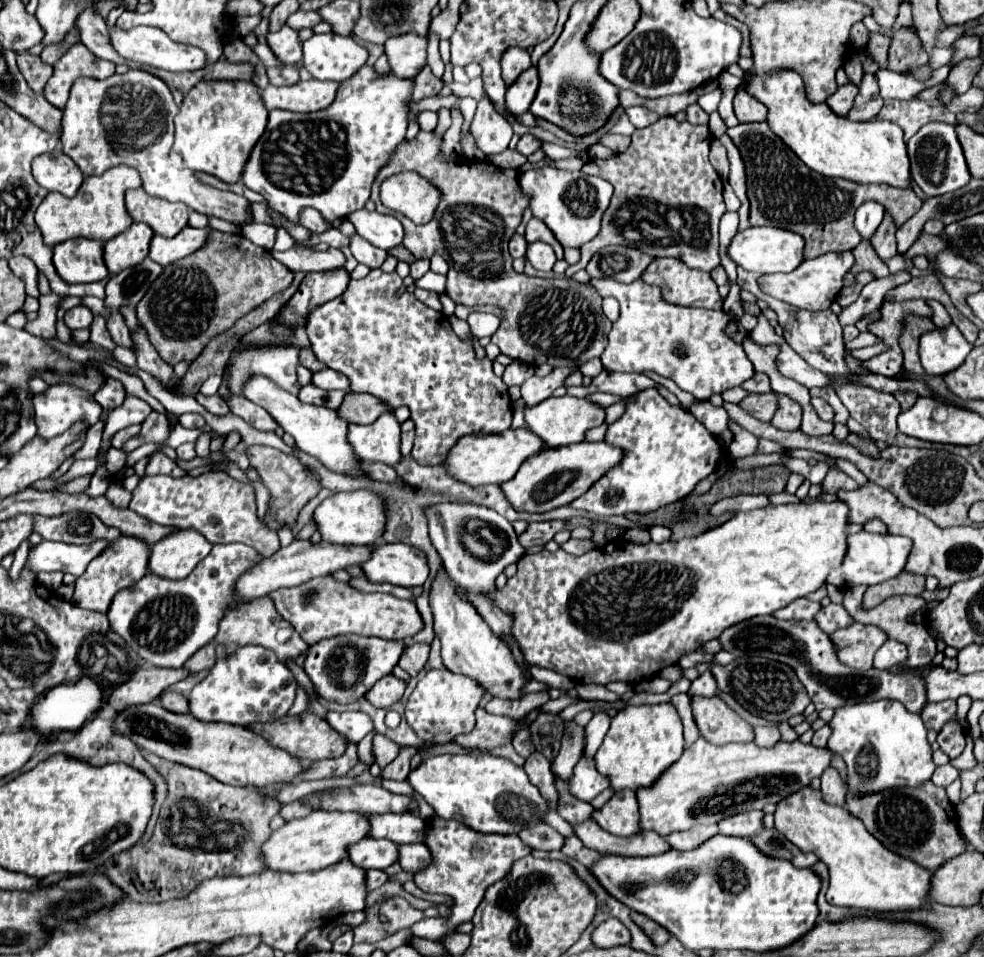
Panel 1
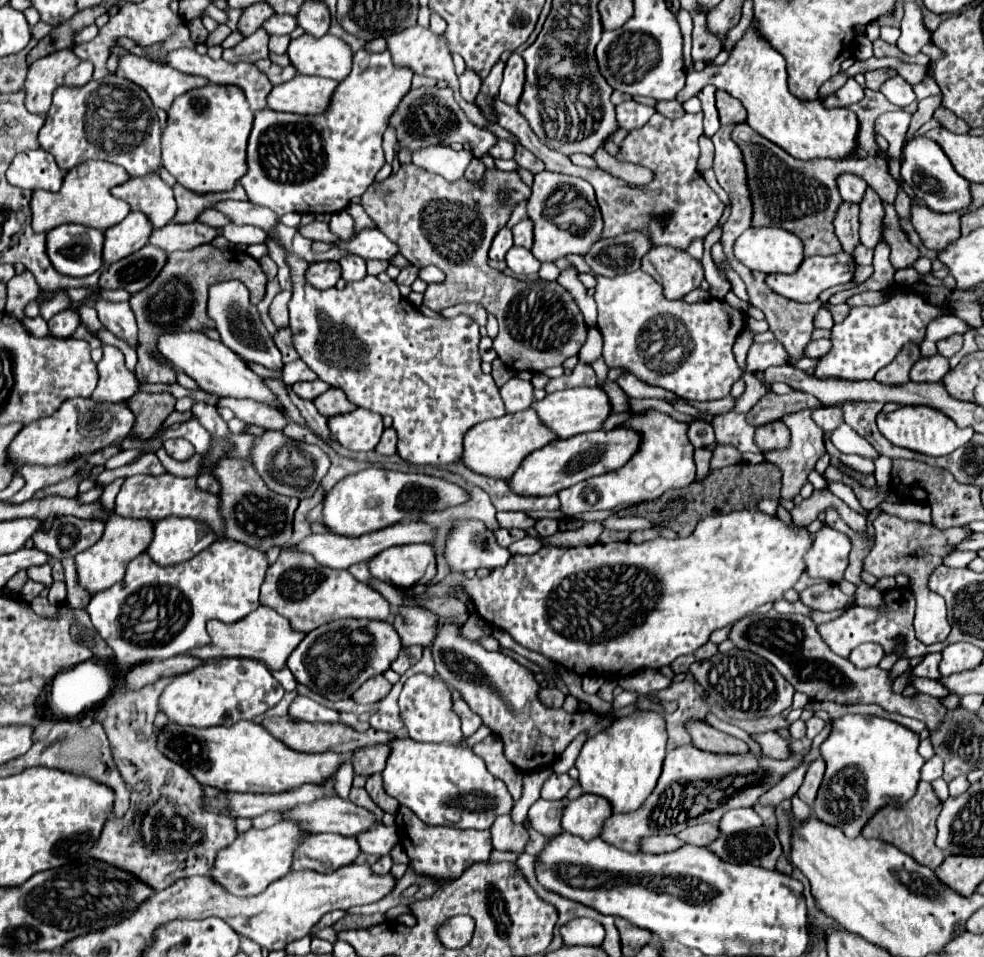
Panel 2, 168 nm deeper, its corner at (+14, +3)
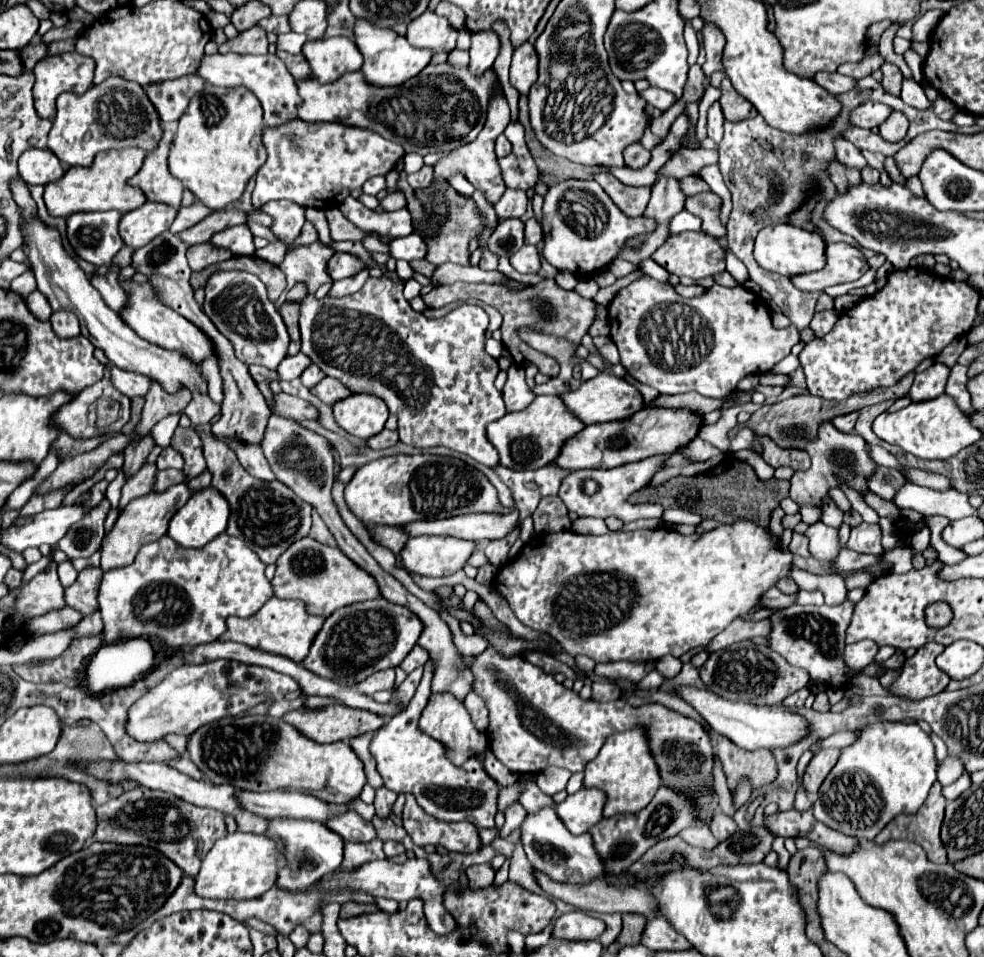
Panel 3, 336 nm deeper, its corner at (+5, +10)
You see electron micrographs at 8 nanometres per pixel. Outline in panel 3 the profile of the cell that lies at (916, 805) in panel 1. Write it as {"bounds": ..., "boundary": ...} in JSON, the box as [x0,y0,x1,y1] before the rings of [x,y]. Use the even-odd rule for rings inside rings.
{"bounds":[875,781,947,863],"boundary":[[[935,781],[921,811],[915,815],[895,817],[895,821],[887,823],[885,829],[879,833],[879,837],[875,837],[875,843],[887,843],[889,839],[913,841],[925,849],[925,853],[931,861],[945,863],[947,851],[939,837],[939,829],[943,823],[943,811],[945,811],[947,799],[943,797],[941,789],[943,789],[943,785],[939,781]]]}

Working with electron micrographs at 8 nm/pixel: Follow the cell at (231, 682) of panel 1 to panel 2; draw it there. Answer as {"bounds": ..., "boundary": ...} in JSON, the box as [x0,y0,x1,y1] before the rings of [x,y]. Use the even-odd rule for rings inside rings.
{"bounds":[158,658,284,726],"boundary":[[[222,658],[206,662],[188,674],[176,676],[162,696],[158,698],[158,710],[164,712],[170,722],[180,726],[230,726],[238,720],[252,720],[276,706],[284,696],[284,688],[274,680],[270,670],[256,660]]]}

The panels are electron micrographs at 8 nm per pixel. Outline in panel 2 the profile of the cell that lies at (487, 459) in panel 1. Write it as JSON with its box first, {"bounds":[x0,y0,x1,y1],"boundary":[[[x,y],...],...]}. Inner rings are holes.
{"bounds":[462,408,558,478],"boundary":[[[532,408],[522,410],[518,414],[504,414],[502,418],[480,422],[478,426],[470,428],[470,432],[466,432],[462,462],[470,470],[480,472],[484,476],[502,474],[502,478],[510,478],[510,476],[514,476],[514,472],[520,468],[522,460],[528,454],[532,454],[534,450],[546,446],[548,442],[552,442],[556,438],[558,436],[554,436],[554,432],[550,432],[550,428],[544,428],[542,420],[538,420],[538,414],[534,414]]]}

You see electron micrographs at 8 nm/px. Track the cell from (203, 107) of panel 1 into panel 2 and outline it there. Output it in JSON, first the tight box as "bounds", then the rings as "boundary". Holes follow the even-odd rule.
{"bounds":[162,84,254,194],"boundary":[[[208,84],[178,96],[162,132],[164,168],[194,194],[228,192],[246,174],[246,144],[254,112],[238,86]]]}

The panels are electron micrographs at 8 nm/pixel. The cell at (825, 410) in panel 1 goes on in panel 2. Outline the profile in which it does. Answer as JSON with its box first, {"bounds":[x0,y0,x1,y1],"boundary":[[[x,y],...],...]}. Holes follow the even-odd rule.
{"bounds":[812,406,844,434],"boundary":[[[828,406],[828,408],[818,408],[812,412],[814,422],[826,432],[832,434],[832,430],[836,430],[844,420],[842,420],[842,410],[840,406]]]}

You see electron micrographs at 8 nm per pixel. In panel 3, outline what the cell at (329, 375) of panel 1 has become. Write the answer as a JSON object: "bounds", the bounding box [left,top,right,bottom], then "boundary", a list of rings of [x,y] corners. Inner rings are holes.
{"bounds":[277,353,311,381],"boundary":[[[297,353],[297,355],[287,355],[281,363],[279,363],[279,367],[277,367],[277,371],[279,371],[279,375],[281,375],[281,381],[293,381],[293,379],[297,379],[297,377],[301,377],[301,373],[307,369],[311,365],[311,359],[307,357],[307,355],[303,355],[303,353]]]}

